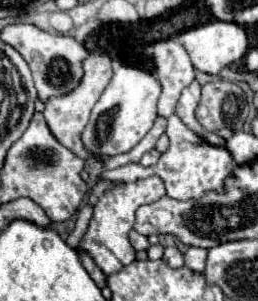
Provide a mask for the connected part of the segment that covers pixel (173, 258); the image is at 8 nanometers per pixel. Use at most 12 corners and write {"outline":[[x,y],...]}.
{"outline":[[167,246],[163,260],[171,268],[183,266],[177,246]]}

